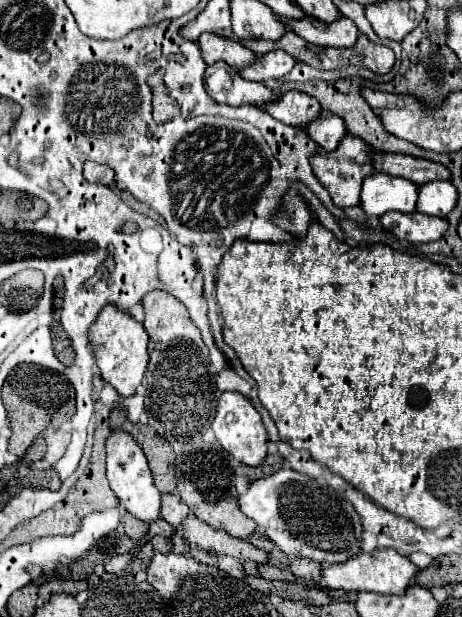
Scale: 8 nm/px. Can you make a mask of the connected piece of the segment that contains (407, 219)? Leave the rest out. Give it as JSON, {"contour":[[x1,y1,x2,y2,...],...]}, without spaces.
{"contour":[[386,212,380,216,380,224,392,232,400,240,408,240,412,244,434,242,446,234,446,220,436,216,426,216,420,212,402,214,402,212]]}

